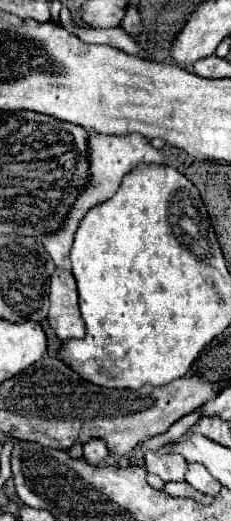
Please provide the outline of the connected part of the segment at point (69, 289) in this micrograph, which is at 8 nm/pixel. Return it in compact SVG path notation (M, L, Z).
M59 268L53 272L51 288L49 288L49 326L55 330L61 342L69 338L85 336L85 322L77 304L77 284L71 272L61 272Z

